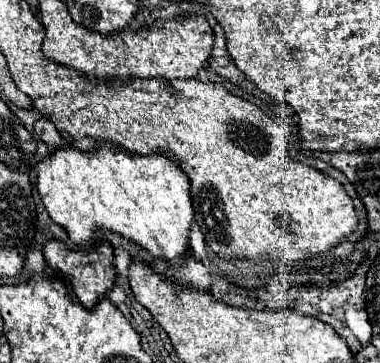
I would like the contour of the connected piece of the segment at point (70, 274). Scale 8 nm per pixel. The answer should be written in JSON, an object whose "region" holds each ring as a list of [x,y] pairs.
{"region":[[[49,239],[45,245],[43,245],[43,255],[45,255],[45,261],[49,263],[49,267],[53,269],[55,275],[67,279],[75,291],[75,295],[79,297],[79,301],[85,305],[85,307],[93,307],[101,297],[105,297],[107,291],[115,285],[115,279],[117,271],[115,265],[113,265],[113,247],[109,241],[101,241],[101,253],[89,253],[89,251],[75,251],[75,249],[69,249],[65,243],[57,241],[57,239]]]}

